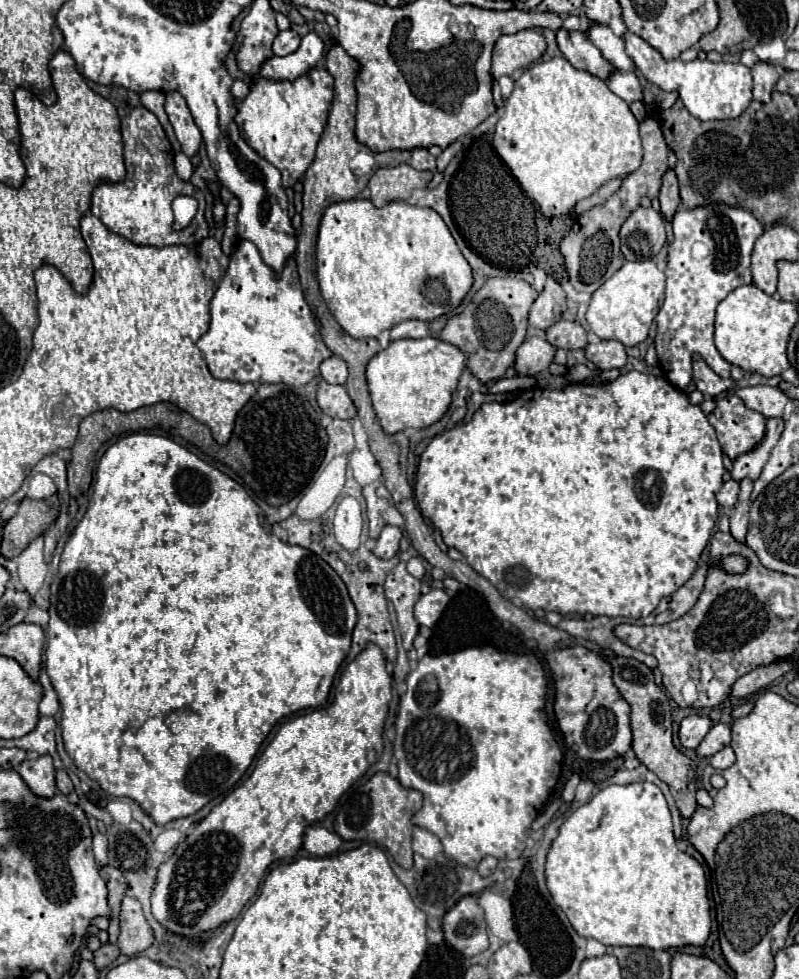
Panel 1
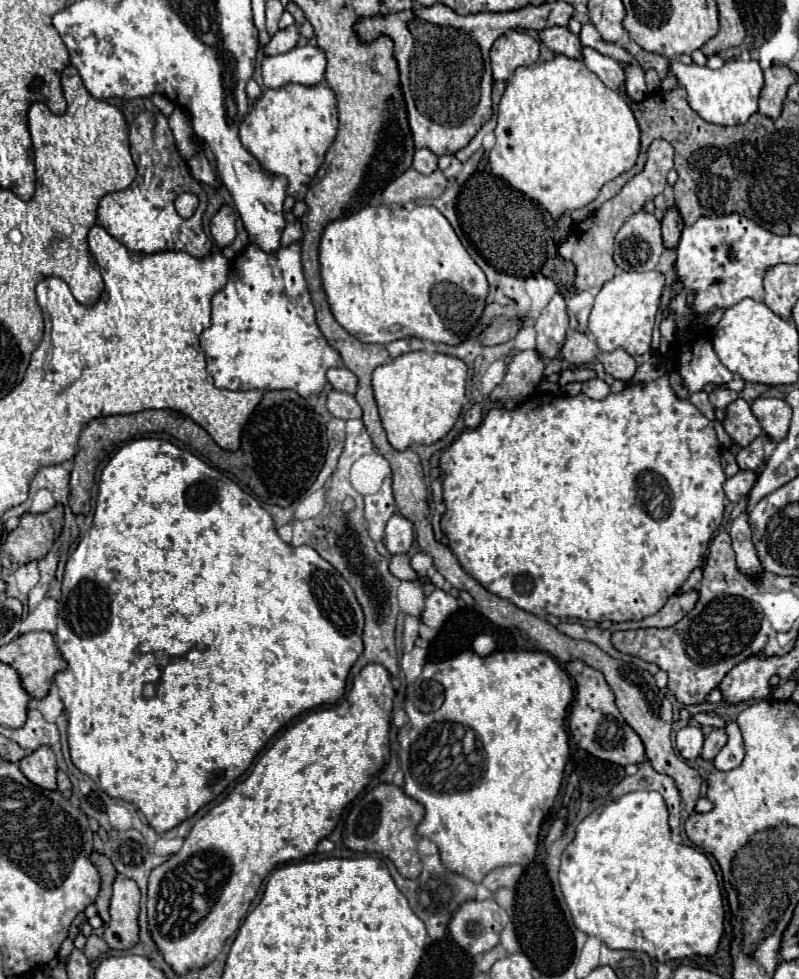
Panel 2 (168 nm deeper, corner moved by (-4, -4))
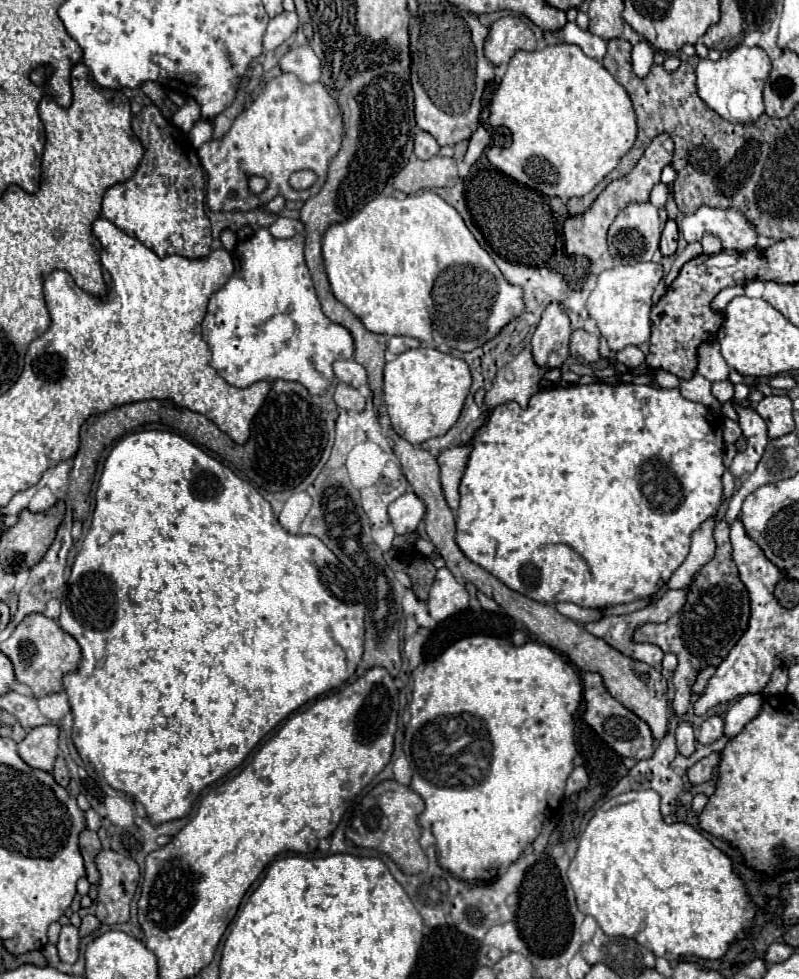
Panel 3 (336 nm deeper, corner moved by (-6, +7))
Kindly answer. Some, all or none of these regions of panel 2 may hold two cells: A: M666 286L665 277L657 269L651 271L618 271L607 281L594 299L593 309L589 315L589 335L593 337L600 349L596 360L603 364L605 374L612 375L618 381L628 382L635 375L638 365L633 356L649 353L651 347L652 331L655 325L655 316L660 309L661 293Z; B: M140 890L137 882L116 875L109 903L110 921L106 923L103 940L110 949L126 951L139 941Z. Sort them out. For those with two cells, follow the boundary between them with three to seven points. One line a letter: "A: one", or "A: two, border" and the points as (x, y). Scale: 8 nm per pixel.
A: two, border (600, 352), (608, 352), (622, 347), (632, 356)
B: one

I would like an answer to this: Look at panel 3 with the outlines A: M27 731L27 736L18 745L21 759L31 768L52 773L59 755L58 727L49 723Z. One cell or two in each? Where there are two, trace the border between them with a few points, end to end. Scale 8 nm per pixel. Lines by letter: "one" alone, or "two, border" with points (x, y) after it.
A: one

